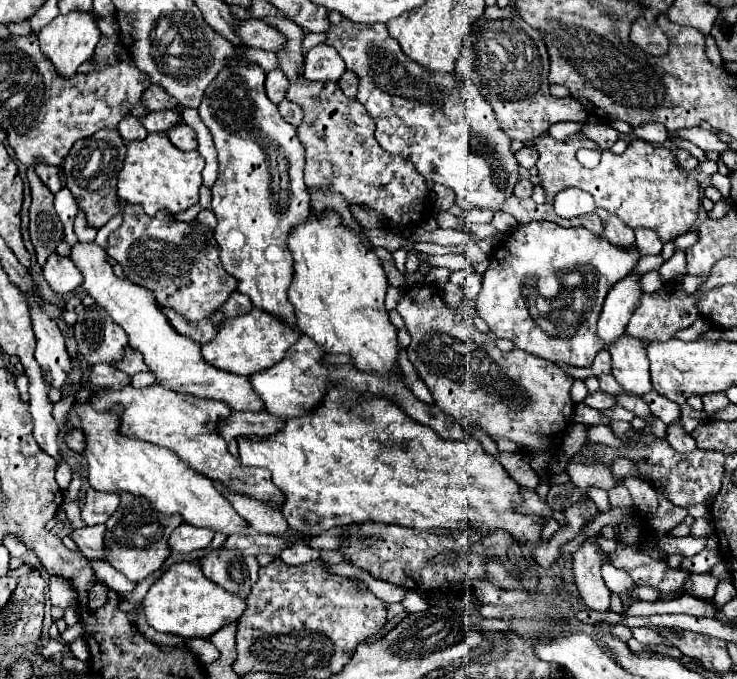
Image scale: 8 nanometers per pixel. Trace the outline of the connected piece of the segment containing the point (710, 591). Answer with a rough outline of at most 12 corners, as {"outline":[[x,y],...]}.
{"outline":[[711,572],[691,574],[691,594],[713,598],[719,580]]}

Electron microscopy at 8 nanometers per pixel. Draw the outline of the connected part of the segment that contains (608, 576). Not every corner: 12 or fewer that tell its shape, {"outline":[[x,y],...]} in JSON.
{"outline":[[603,566],[603,580],[615,594],[633,588],[629,574]]}

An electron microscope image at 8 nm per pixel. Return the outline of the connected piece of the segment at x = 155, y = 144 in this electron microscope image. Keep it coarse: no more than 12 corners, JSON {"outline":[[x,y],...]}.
{"outline":[[167,134],[129,142],[117,194],[149,216],[199,202],[205,160]]}

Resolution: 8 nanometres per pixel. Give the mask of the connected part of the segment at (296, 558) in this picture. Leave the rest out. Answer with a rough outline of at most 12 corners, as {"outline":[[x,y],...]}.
{"outline":[[297,542],[281,554],[291,566],[319,560],[319,552],[307,542]]}

